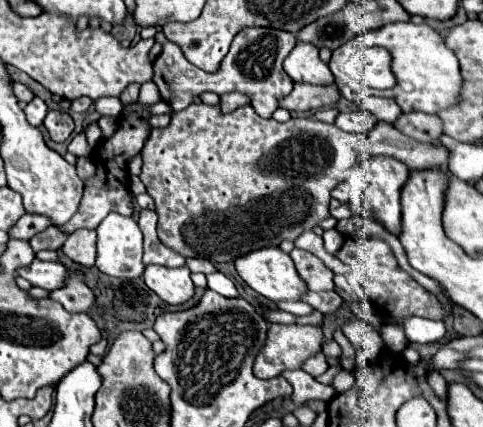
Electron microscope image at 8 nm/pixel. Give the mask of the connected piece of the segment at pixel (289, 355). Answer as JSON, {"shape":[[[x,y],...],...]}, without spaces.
{"shape":[[[324,315],[321,324],[293,324],[293,326],[285,326],[285,324],[271,324],[269,332],[267,332],[267,344],[263,346],[263,350],[259,352],[259,356],[255,358],[255,366],[253,372],[255,376],[261,378],[275,378],[279,376],[283,370],[297,370],[303,366],[303,362],[307,358],[313,358],[317,354],[321,354],[323,348],[323,328],[324,323],[330,320],[330,315]]]}

